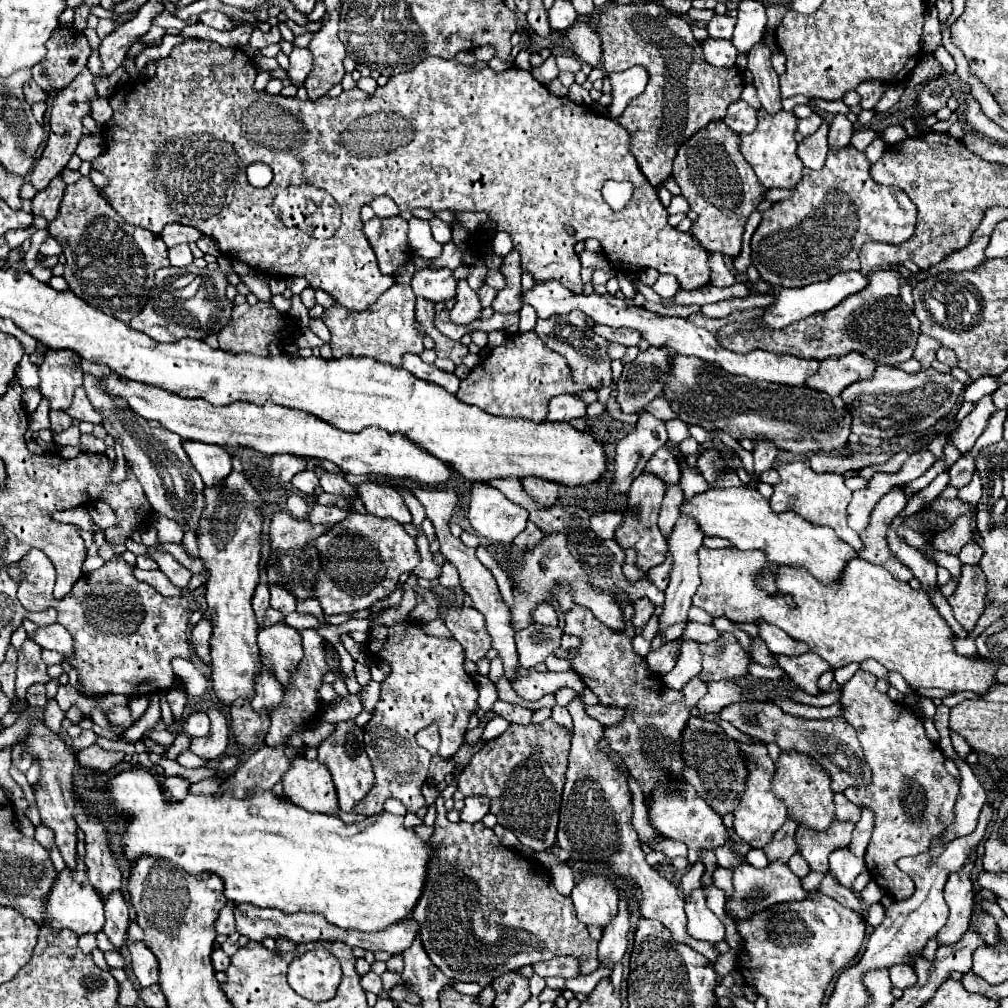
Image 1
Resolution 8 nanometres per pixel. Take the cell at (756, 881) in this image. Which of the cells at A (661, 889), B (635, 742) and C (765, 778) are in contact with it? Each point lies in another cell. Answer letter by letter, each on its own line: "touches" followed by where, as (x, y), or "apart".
A: apart
B: apart
C: apart

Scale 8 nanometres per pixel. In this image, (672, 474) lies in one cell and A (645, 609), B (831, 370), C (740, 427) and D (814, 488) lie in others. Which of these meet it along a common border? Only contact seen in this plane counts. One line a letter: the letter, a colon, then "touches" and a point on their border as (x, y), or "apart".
A: apart
B: apart
C: apart
D: apart

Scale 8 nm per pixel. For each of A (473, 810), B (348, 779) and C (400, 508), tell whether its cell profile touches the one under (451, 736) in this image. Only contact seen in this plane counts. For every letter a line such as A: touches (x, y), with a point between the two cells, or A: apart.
A: apart
B: touches (371, 768)
C: apart

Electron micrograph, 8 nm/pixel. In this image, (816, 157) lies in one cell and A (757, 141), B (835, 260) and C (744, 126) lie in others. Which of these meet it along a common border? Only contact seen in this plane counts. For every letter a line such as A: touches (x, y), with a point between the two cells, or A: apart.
A: touches (799, 156)
B: touches (822, 166)
C: apart

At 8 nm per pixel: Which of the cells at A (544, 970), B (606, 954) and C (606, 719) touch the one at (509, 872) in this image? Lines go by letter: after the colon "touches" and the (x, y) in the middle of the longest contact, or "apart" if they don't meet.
A: touches (559, 955)
B: touches (596, 954)
C: apart

